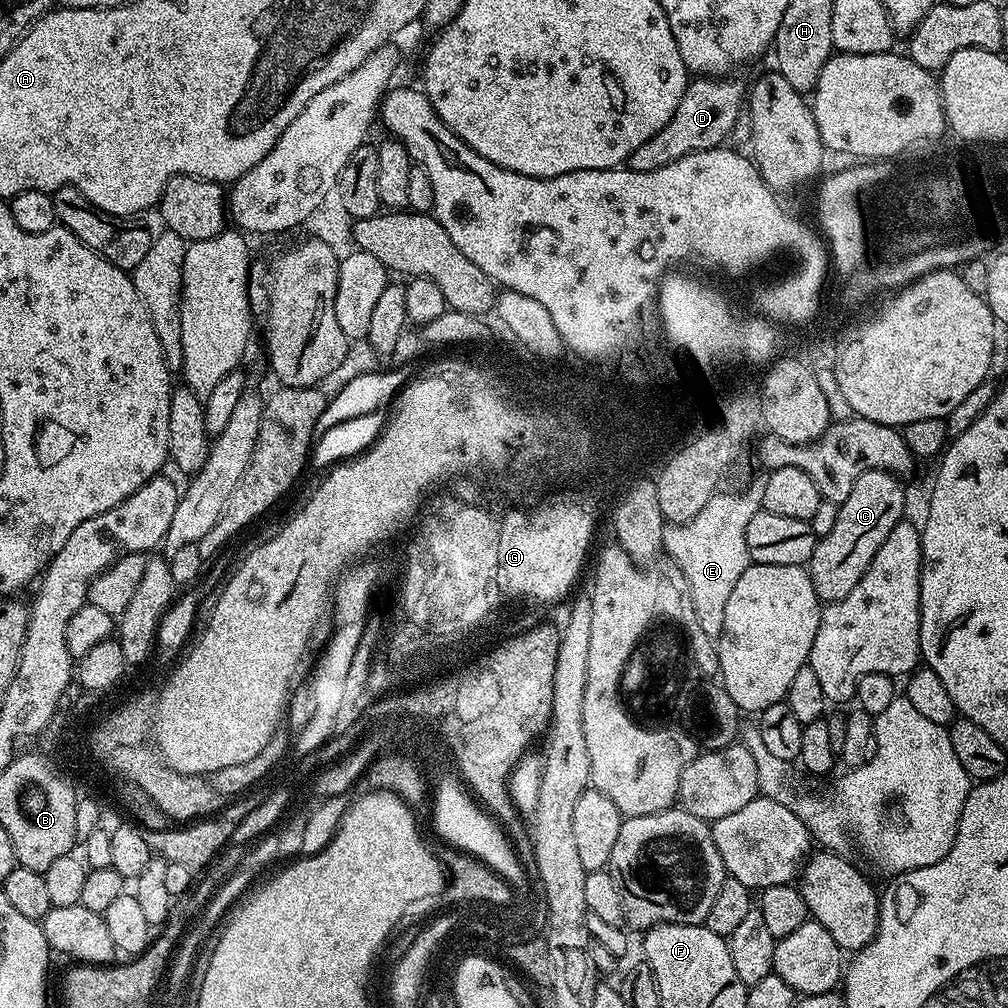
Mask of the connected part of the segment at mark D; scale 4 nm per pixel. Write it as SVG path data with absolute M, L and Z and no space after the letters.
M695 77L689 81L674 117L654 138L647 139L628 156L627 167L634 172L648 173L650 170L661 169L688 153L719 147L725 141L723 138L730 136L735 129L740 118L740 108L743 109L746 98L746 86L744 88L740 81L732 79L736 78Z

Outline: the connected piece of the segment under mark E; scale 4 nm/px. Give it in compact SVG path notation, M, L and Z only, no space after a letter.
M758 478L745 492L717 491L694 518L683 524L665 523L663 551L669 552L673 562L680 567L698 622L702 630L706 630L706 634L713 638L719 637L724 629L726 602L738 578L742 578L748 569L750 561L746 550L746 526L750 526L750 518L761 511L763 502L764 480Z

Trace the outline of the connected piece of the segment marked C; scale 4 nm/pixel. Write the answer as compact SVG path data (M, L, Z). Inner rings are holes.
M882 468L868 470L852 483L850 494L838 505L838 518L830 534L817 539L814 554L806 565L821 601L846 598L846 594L862 582L862 574L866 574L870 562L874 562L874 554L878 554L890 530L905 519L904 488L900 484L903 484L901 477Z

